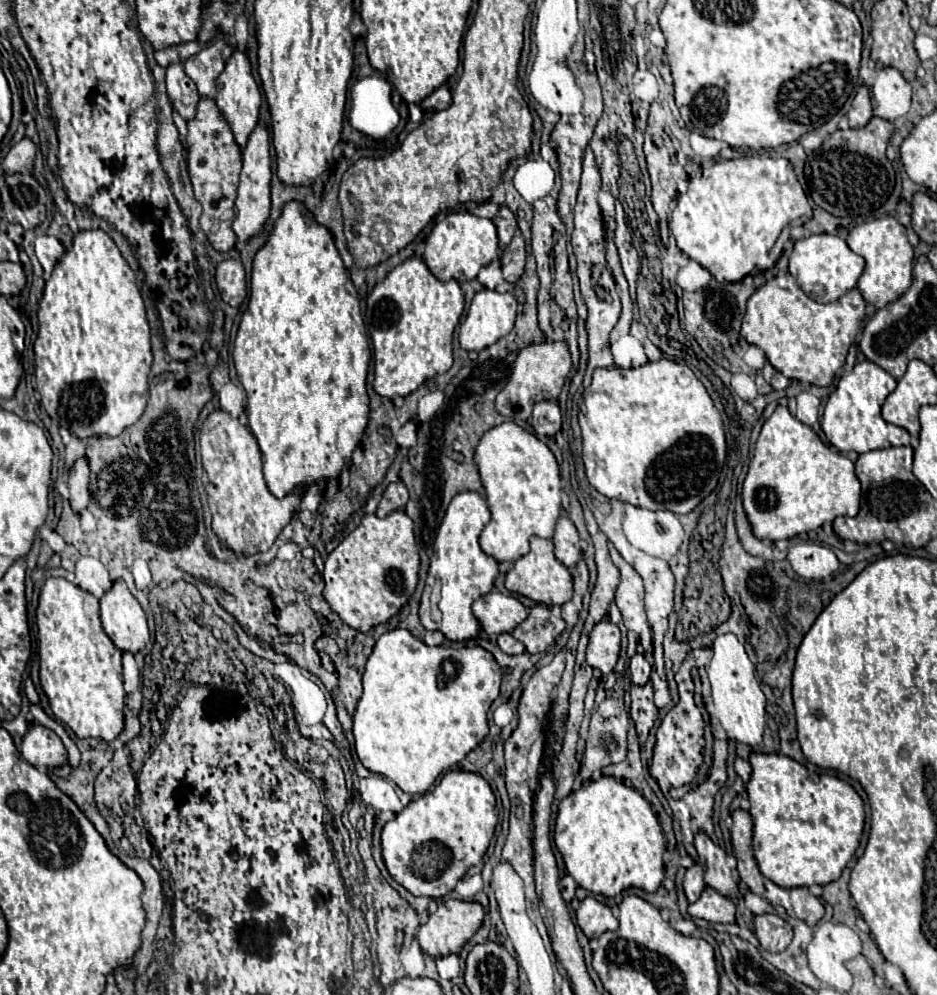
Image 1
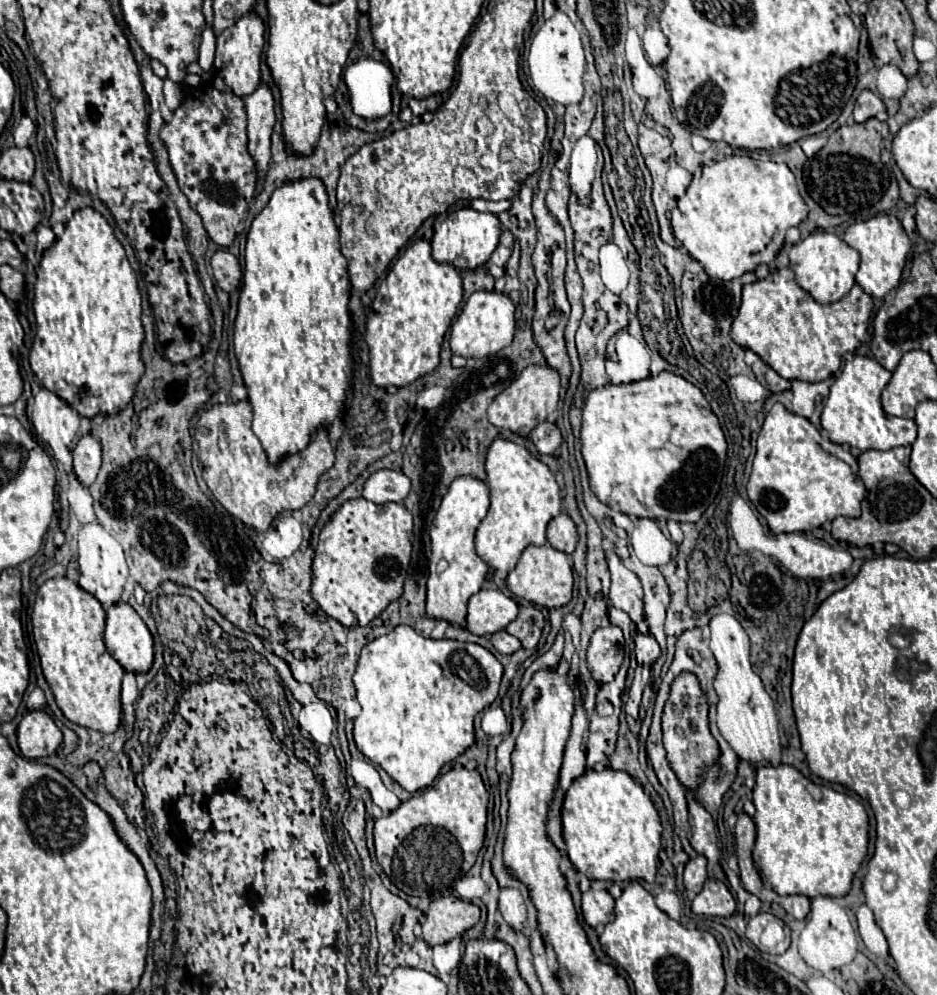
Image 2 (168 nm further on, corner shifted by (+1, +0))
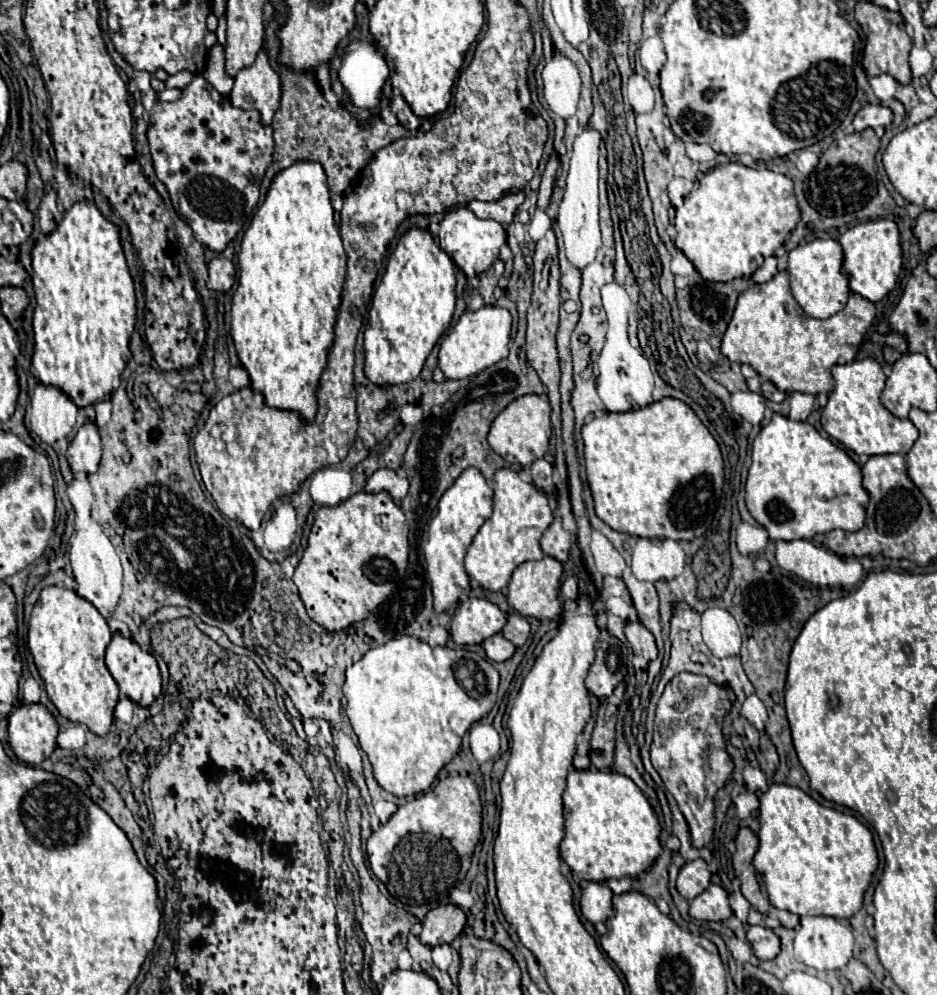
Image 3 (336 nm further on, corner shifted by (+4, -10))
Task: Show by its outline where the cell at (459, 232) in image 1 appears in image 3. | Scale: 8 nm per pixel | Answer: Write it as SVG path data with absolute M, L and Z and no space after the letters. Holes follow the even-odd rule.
M461 206L457 210L451 210L441 220L439 230L439 248L455 262L459 270L465 272L465 276L475 276L485 272L495 260L499 258L499 248L505 242L505 228L495 220L479 220L467 206Z

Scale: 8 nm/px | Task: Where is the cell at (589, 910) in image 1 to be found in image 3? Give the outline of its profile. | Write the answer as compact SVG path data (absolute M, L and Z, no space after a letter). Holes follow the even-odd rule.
M589 882L587 888L583 890L581 896L581 914L591 922L605 922L613 914L613 904L611 904L611 890L605 884L595 884Z

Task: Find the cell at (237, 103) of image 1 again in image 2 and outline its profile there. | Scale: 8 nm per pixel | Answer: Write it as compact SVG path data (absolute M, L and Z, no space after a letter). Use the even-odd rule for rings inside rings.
M248 12L242 18L238 18L238 22L232 28L224 30L216 40L216 74L222 76L228 88L240 98L252 94L260 84L260 54L264 44L264 22L256 12Z

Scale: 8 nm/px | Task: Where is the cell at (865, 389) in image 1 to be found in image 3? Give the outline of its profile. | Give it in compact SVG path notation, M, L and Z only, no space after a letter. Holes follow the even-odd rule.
M855 360L853 364L835 366L833 370L835 388L829 394L829 402L821 412L823 430L829 438L841 444L845 450L865 456L879 456L879 454L907 454L917 440L917 428L911 420L895 418L879 400L881 390L885 386L885 374L881 366L871 360Z

